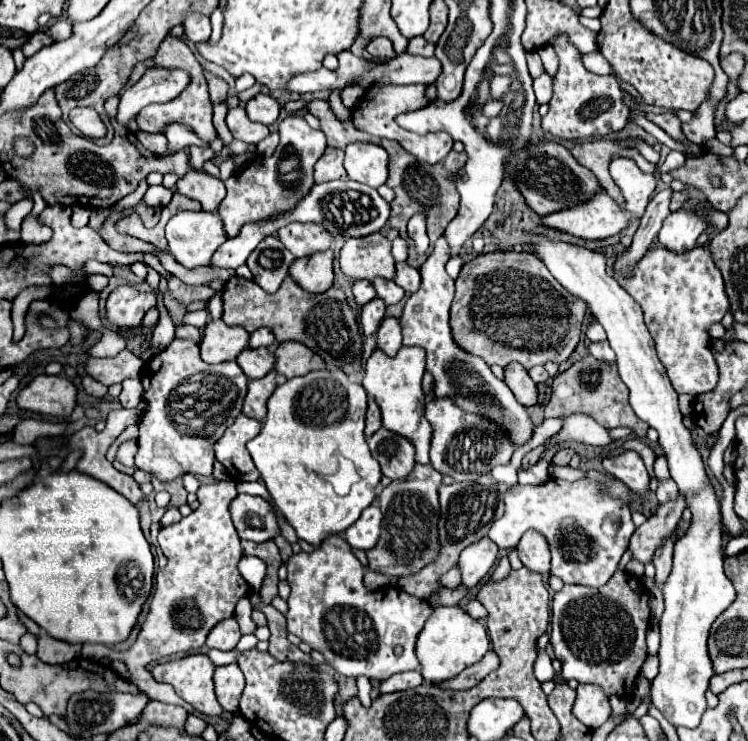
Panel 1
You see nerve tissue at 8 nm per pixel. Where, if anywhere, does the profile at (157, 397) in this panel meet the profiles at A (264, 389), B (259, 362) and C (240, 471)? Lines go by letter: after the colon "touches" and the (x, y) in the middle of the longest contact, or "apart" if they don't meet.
A: touches (245, 396)
B: touches (241, 370)
C: touches (223, 434)

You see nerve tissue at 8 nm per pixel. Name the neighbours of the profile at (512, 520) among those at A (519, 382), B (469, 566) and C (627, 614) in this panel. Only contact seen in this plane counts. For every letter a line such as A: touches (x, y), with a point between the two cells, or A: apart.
A: apart
B: touches (494, 543)
C: touches (592, 586)

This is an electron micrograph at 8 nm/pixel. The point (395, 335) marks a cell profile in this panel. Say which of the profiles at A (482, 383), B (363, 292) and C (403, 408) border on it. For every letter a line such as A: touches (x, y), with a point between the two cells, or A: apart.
A: touches (401, 331)
B: apart
C: touches (386, 352)

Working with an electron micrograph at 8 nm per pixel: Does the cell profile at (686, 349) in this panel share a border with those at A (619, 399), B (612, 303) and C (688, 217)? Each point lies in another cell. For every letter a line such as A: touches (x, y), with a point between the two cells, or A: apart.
A: apart
B: touches (650, 335)
C: touches (676, 252)

